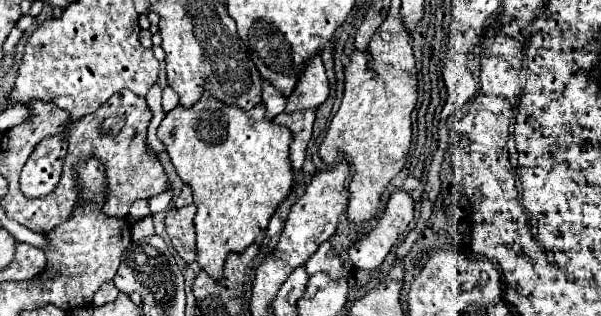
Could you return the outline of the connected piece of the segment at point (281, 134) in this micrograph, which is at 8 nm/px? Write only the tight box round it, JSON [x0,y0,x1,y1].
[157,95,315,281]

